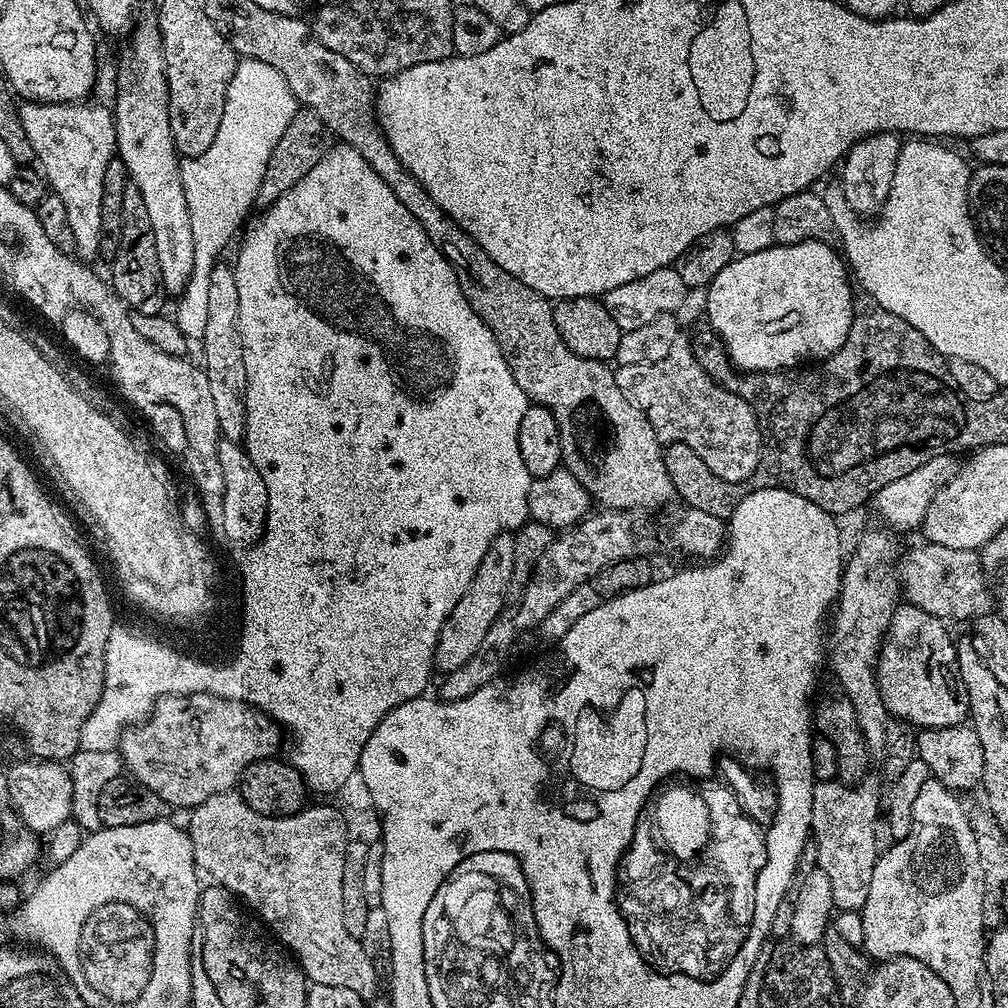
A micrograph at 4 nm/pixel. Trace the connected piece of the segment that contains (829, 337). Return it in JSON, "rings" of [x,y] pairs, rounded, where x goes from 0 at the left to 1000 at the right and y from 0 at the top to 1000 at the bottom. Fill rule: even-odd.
{"rings":[[[798,238],[788,243],[770,242],[760,248],[739,250],[716,264],[712,276],[702,282],[702,295],[698,298],[702,321],[714,332],[723,355],[738,371],[773,370],[776,365],[819,357],[839,339],[845,322],[847,289],[841,279],[842,267],[827,246],[824,241]]]}

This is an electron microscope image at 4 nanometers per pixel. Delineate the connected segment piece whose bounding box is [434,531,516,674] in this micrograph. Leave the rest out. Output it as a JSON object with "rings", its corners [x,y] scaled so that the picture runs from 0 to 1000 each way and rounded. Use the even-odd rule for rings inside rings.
{"rings":[[[507,527],[497,528],[486,538],[478,558],[474,558],[474,565],[458,593],[454,593],[454,601],[446,605],[433,638],[433,654],[431,663],[434,668],[443,669],[454,665],[467,651],[474,646],[478,633],[482,633],[482,625],[490,621],[502,602],[500,594],[504,591],[504,582],[509,582],[508,566],[510,565],[511,531]]]}

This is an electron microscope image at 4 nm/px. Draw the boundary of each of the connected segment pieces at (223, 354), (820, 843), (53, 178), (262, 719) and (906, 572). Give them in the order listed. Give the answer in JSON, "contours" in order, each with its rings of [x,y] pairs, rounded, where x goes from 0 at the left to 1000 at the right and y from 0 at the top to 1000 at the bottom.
{"contours":[[[[215,260],[208,268],[208,285],[204,331],[200,338],[202,358],[200,364],[208,379],[212,407],[216,410],[216,423],[221,436],[241,438],[244,427],[244,359],[240,355],[240,331],[236,327],[236,280],[234,267],[229,261]]],[[[828,772],[823,775],[811,774],[806,780],[804,833],[807,838],[810,836],[808,857],[815,863],[815,867],[819,867],[819,871],[823,871],[825,896],[833,905],[852,905],[857,900],[859,887],[863,887],[863,874],[867,868],[869,850],[873,846],[873,839],[869,837],[869,813],[873,811],[872,779],[861,777],[853,776],[842,780],[836,773]]],[[[24,101],[19,104],[20,116],[22,117],[22,125],[26,125],[26,137],[30,137],[30,145],[34,145],[34,153],[36,154],[36,159],[38,160],[39,170],[42,172],[47,186],[58,195],[62,196],[62,204],[65,204],[65,216],[69,216],[69,228],[73,231],[73,240],[75,241],[74,253],[79,256],[87,256],[83,254],[95,254],[99,248],[99,236],[101,233],[101,176],[105,173],[105,165],[113,157],[113,152],[115,151],[115,121],[113,118],[113,111],[110,106],[102,107],[99,103],[87,103],[91,101],[72,101],[69,103],[42,103],[39,101]]],[[[190,687],[187,690],[160,690],[146,714],[138,718],[132,718],[119,727],[117,747],[119,746],[124,760],[127,761],[126,769],[134,774],[135,777],[153,784],[153,788],[157,788],[157,792],[164,794],[172,803],[183,802],[182,804],[189,804],[195,802],[200,796],[204,796],[204,792],[212,792],[212,788],[231,785],[237,779],[240,767],[252,755],[273,751],[277,747],[274,745],[278,742],[278,726],[280,727],[279,719],[275,718],[269,710],[266,710],[263,706],[256,705],[248,698],[242,698],[238,694],[225,694],[219,690],[209,690],[207,687]]],[[[916,539],[892,555],[889,569],[900,598],[908,600],[921,611],[936,615],[962,615],[985,604],[986,595],[976,573],[969,547]]]]}

